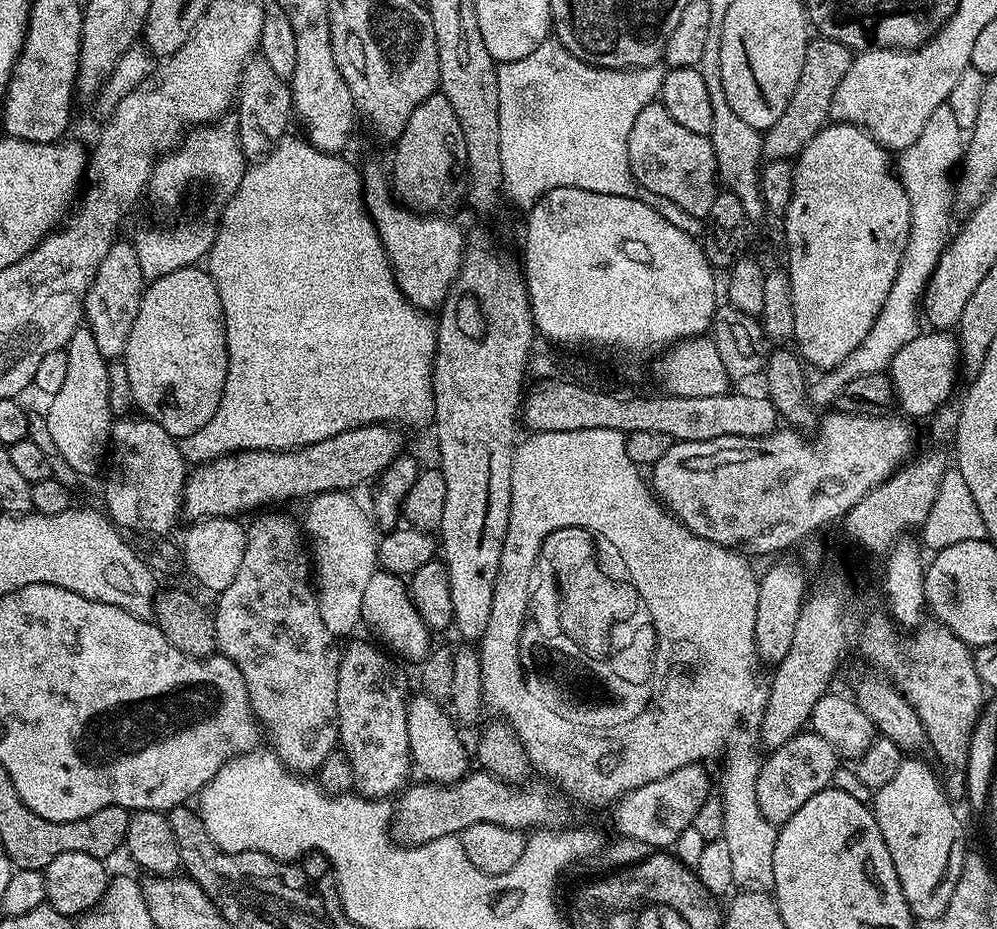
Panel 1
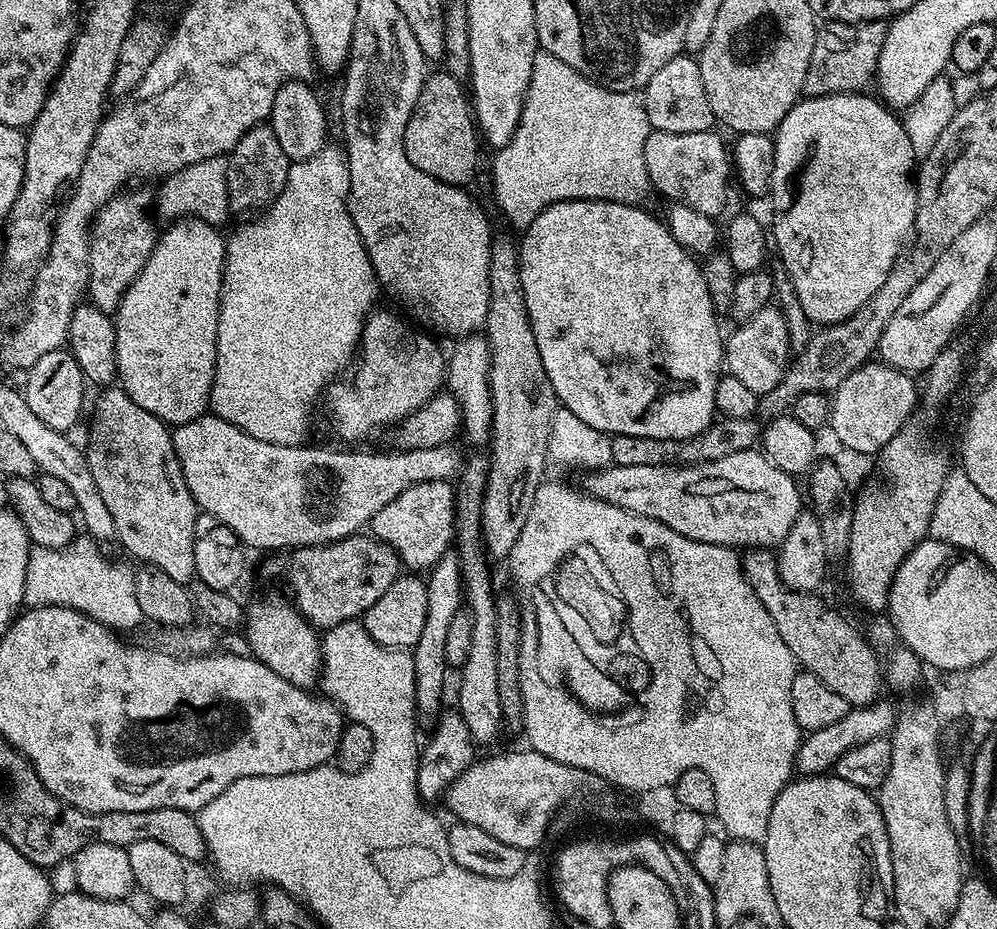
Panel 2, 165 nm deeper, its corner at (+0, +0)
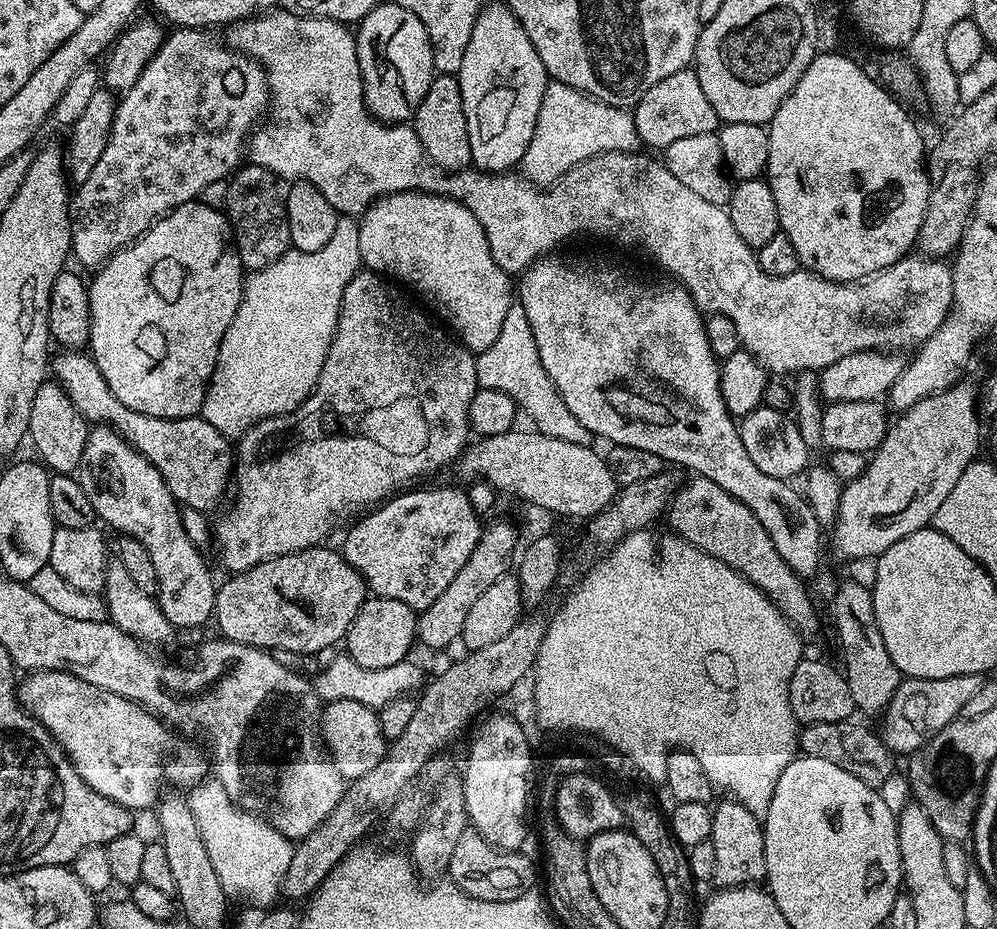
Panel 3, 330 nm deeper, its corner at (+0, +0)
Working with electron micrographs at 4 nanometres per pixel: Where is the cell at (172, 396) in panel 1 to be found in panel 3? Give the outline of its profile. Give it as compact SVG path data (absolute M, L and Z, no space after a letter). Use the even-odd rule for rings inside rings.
M203 202L178 206L173 212L167 212L165 216L160 217L143 236L133 240L127 248L119 248L103 266L95 269L93 276L96 277L88 284L90 334L86 348L93 362L98 366L102 378L106 378L114 398L118 398L118 402L122 402L122 406L154 418L177 420L197 415L200 407L204 405L204 395L208 389L208 382L212 379L212 372L216 369L220 343L230 326L230 322L234 322L234 314L238 310L240 299L244 293L246 269L243 262L240 261L240 255L236 252L232 226L228 223L227 215L221 209L212 208Z

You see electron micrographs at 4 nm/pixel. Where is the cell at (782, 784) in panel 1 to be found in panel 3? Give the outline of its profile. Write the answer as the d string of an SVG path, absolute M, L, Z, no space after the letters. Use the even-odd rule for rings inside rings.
M974 674L933 680L901 679L894 698L882 713L878 735L894 754L911 754L918 751L924 744L930 743L934 734L938 734L951 720L957 719L963 713L966 702L970 702L970 698L978 694L981 683L981 677Z

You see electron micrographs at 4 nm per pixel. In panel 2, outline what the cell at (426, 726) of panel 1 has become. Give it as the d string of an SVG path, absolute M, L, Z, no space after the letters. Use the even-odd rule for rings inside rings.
M459 551L444 552L440 561L427 573L426 583L428 585L426 590L426 626L422 626L422 635L418 637L412 656L416 675L417 713L421 717L432 715L435 717L441 711L440 699L444 696L446 634L450 631L450 622L454 622L457 612L462 608L464 583L460 577Z

